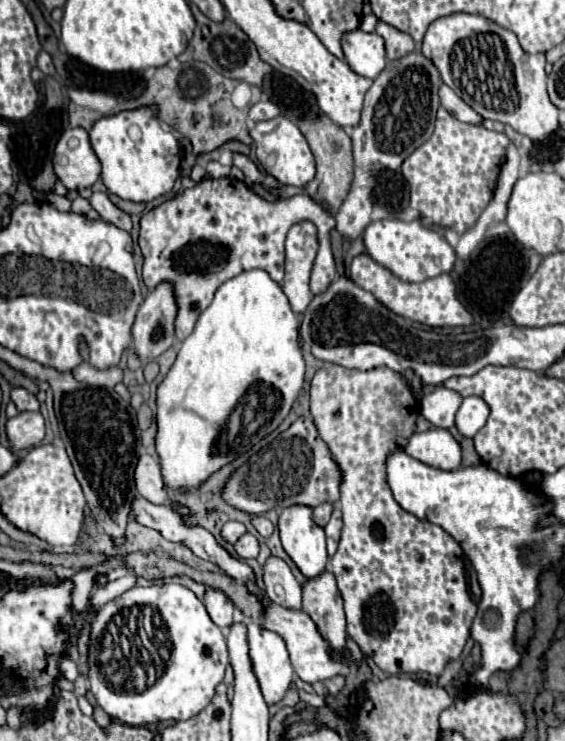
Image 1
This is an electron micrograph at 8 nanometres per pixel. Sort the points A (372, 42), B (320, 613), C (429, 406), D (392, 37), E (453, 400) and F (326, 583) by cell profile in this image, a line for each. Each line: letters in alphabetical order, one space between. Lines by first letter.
A
B F
C E
D

